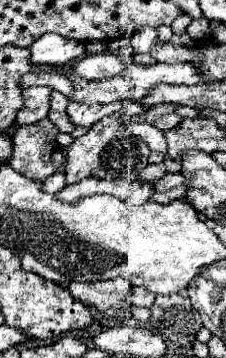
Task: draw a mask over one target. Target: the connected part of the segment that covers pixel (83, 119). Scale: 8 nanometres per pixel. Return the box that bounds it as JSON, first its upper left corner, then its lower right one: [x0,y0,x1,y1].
[68,102,122,128]

